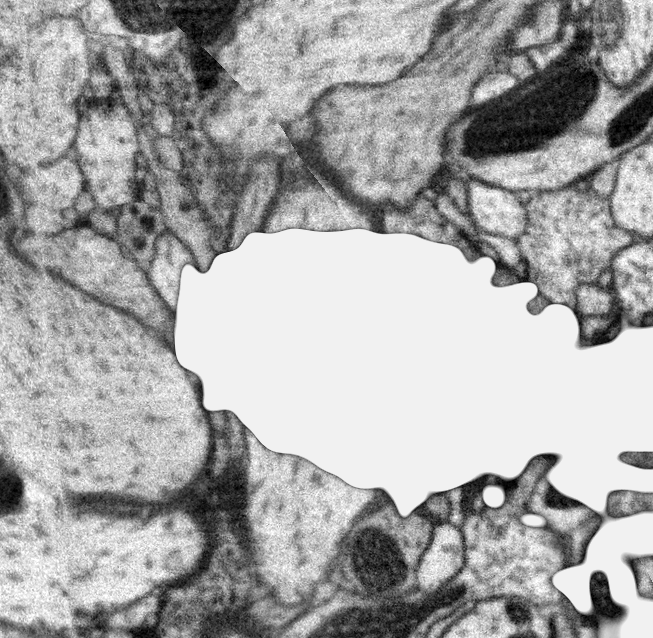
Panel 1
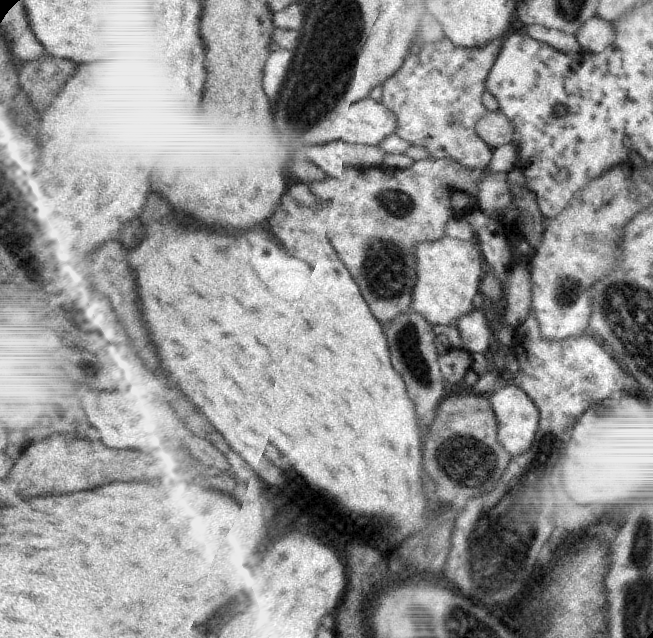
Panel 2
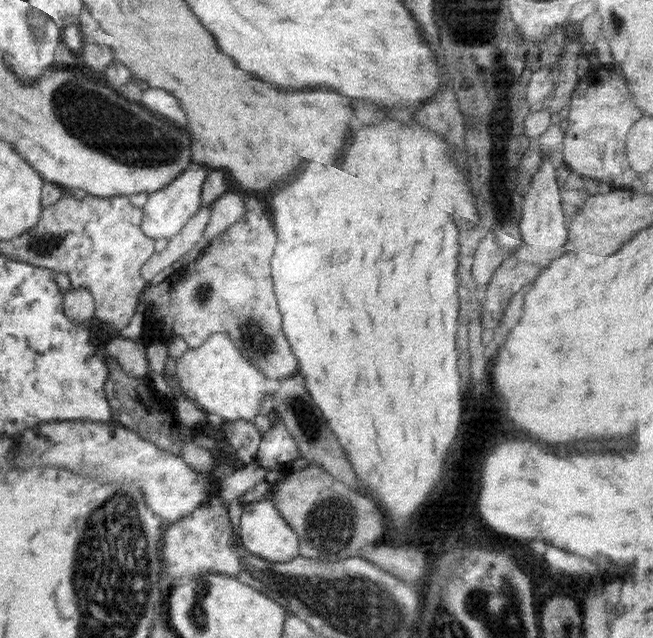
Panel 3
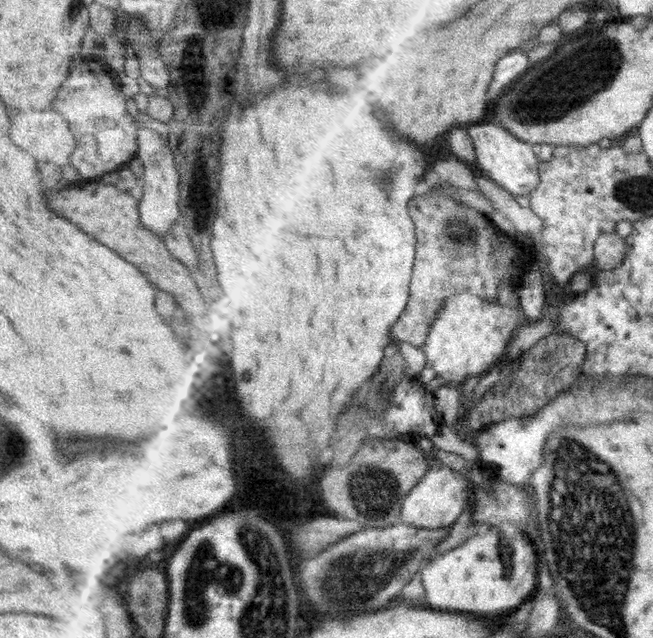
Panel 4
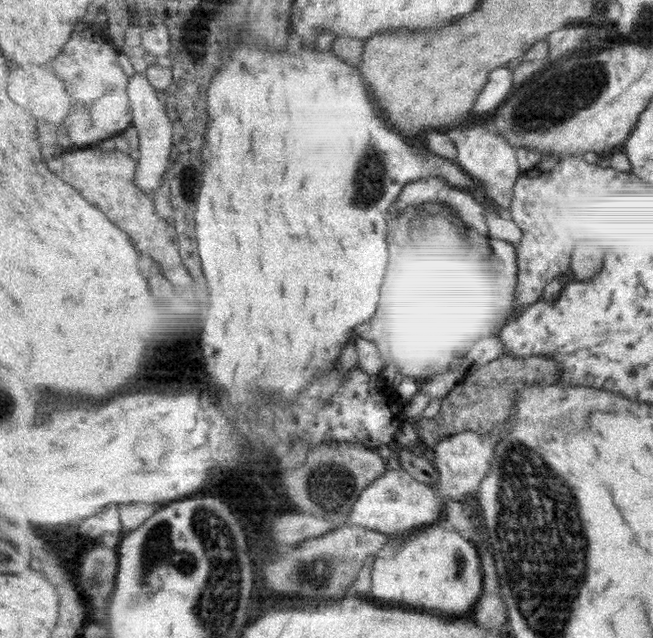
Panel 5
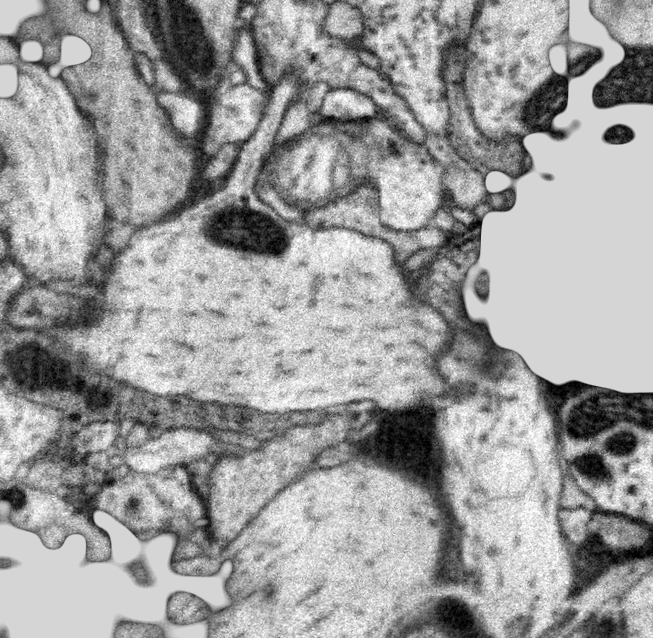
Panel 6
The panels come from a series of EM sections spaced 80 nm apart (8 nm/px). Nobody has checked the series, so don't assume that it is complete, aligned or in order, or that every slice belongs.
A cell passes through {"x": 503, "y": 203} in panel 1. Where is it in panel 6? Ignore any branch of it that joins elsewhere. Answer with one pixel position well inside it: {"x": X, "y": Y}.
{"x": 235, "y": 115}

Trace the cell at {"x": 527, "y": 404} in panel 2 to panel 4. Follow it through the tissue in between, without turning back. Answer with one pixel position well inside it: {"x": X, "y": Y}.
{"x": 437, "y": 502}

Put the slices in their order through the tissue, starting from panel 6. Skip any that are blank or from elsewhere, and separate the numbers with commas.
6, 5, 4, 3, 2, 1

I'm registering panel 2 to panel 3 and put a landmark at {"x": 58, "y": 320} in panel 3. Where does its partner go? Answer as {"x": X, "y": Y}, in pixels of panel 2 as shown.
{"x": 513, "y": 120}

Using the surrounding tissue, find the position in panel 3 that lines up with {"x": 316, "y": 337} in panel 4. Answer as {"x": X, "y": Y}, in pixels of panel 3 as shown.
{"x": 377, "y": 364}

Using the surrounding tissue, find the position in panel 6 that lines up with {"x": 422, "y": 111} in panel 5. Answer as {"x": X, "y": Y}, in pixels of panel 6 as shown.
{"x": 192, "y": 175}

